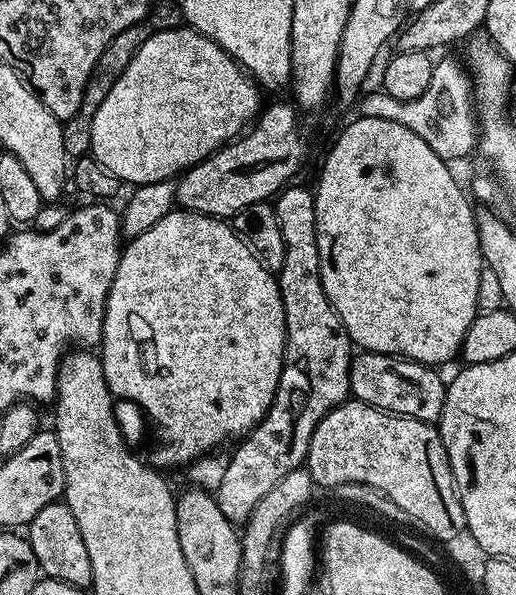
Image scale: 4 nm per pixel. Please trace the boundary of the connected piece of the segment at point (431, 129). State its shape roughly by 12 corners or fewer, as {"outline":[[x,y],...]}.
{"outline":[[434,62],[426,91],[362,94],[358,114],[415,131],[446,161],[476,146],[472,78]]}

